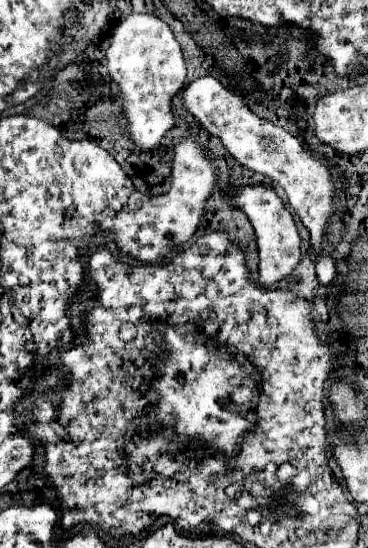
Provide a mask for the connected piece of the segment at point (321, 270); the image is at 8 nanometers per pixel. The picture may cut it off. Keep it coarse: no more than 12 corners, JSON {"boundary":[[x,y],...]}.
{"boundary":[[329,256],[317,260],[317,280],[323,286],[335,278],[335,264]]}

